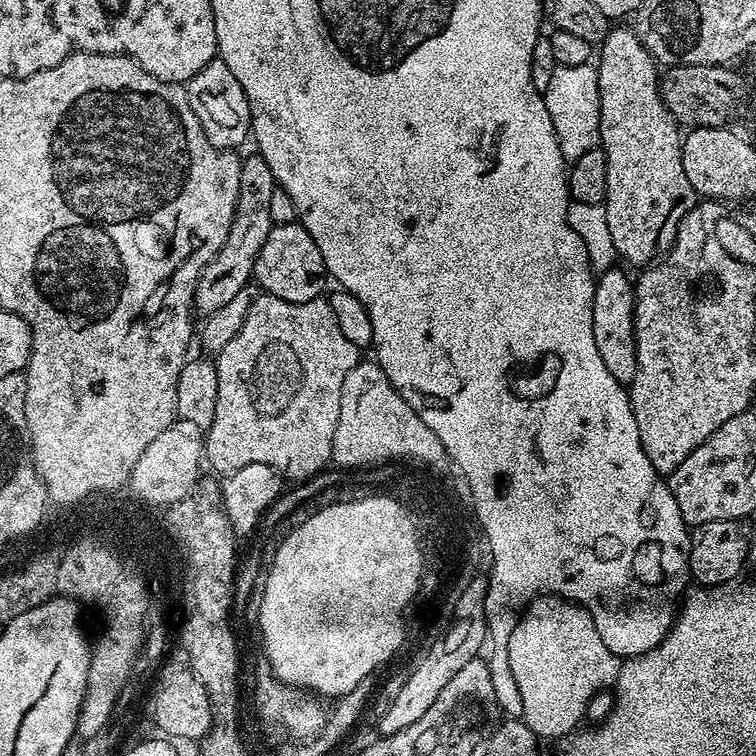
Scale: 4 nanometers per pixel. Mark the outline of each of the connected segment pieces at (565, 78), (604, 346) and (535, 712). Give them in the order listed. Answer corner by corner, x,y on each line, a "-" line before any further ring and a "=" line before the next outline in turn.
591,63
582,66
557,65
547,90
542,94
554,123
555,137
565,161
577,160
599,145
601,108
597,72
=
620,266
607,268
606,271
599,273
594,290
594,302
592,303
592,321
594,322
594,342
598,346
598,354
602,357
602,362
606,362
606,370
614,374
621,382
630,382
636,373
636,337
632,335
634,330
634,314
632,307
636,301
636,290
633,277
627,276
620,269
=
540,596
536,600
532,600
531,603
521,613
521,618
518,623
515,624
515,628
510,634
510,639
507,643
507,664
510,666
511,676
514,678
514,682
518,686
518,692
520,694
520,716
538,738
561,738
571,735
581,724
580,720
587,715
589,702
599,695
605,688
604,686
611,687
617,678
617,674
620,672
622,660
618,657
603,641
602,636
594,625
593,616
589,614
588,609
582,607
580,604
574,603
572,600
567,600
563,596

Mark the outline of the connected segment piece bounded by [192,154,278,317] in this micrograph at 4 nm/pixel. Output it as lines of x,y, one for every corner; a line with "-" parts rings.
258,154
248,157
245,155
241,159
238,202
234,210
234,222
230,222
230,234
222,250
218,250
216,257
204,267
196,280
192,307
201,317
214,314
214,310
226,306
226,302
231,302
241,290
249,287
258,250
262,250
262,242
266,242
274,226
270,218
270,194
274,194
277,186
270,166
266,166
266,162

